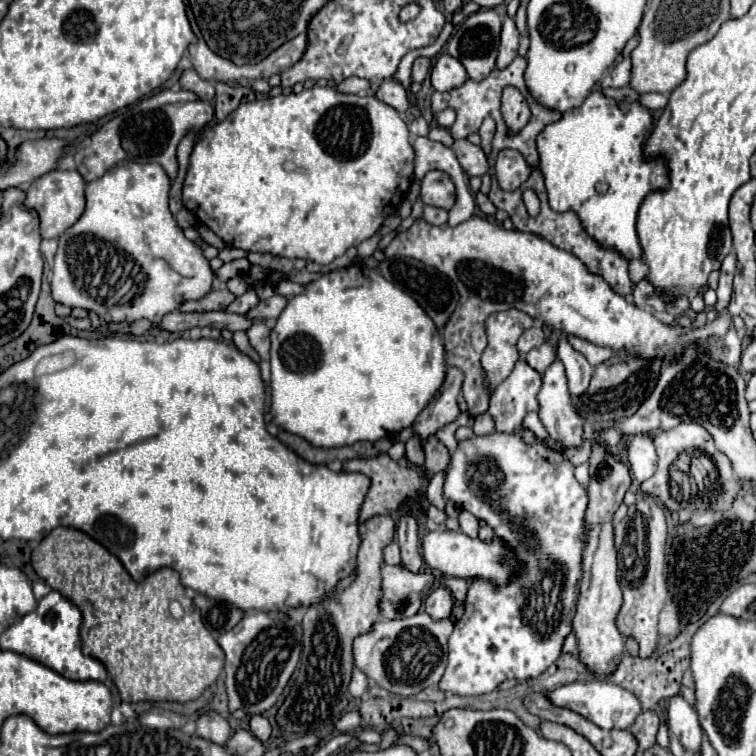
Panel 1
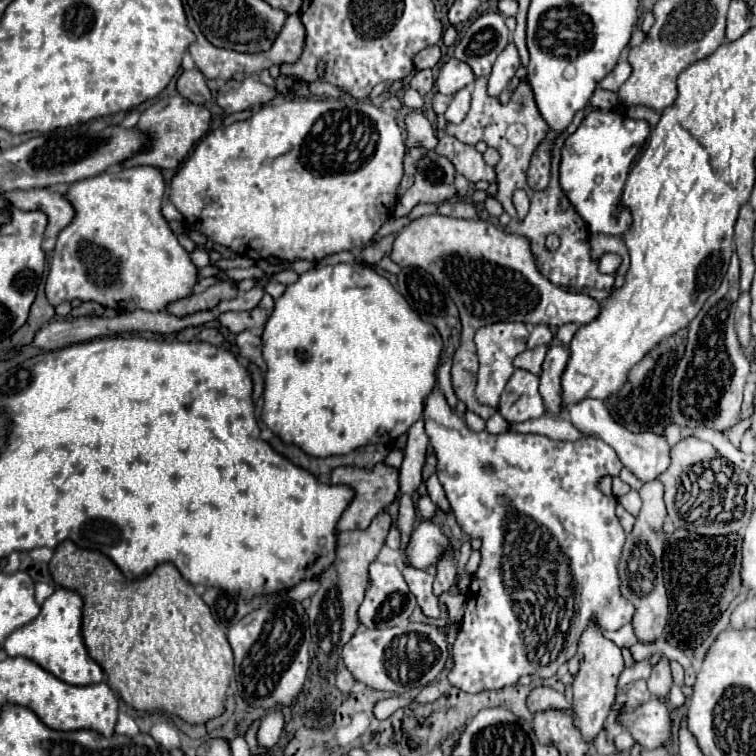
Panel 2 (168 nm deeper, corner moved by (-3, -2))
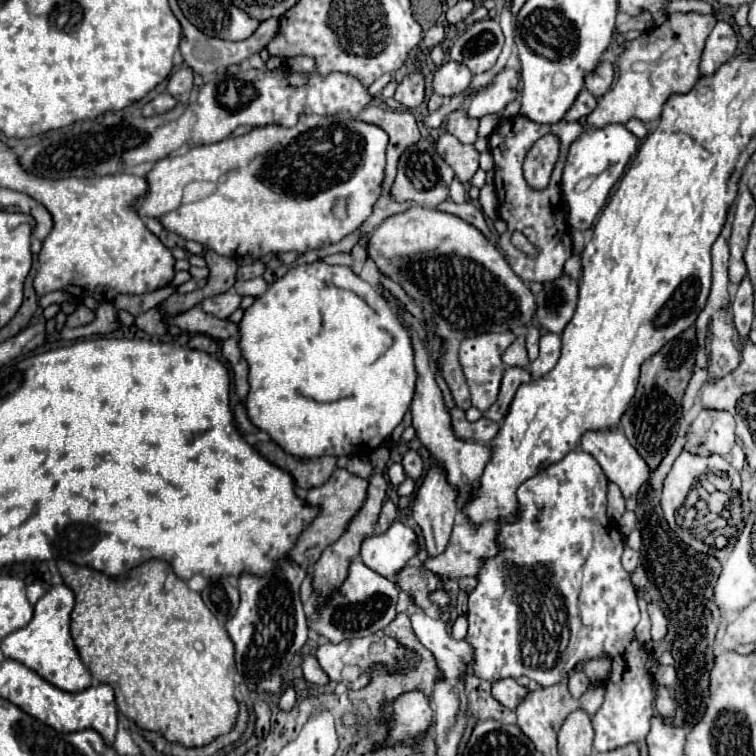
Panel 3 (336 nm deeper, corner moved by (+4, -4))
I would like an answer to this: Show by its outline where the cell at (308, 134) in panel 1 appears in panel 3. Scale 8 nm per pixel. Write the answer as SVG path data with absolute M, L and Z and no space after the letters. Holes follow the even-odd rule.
M340 114L340 116L300 116L298 124L292 128L280 128L280 126L264 126L264 128L254 128L252 132L238 136L238 138L226 138L222 142L216 144L202 144L202 146L192 146L176 156L168 156L158 160L152 170L146 174L146 182L148 182L148 190L142 196L142 202L136 200L136 212L144 218L156 218L160 220L160 224L168 230L174 232L178 236L182 236L184 240L194 240L200 242L202 246L228 256L228 258L238 258L238 256L266 256L270 252L280 254L280 252L298 252L304 254L308 250L316 250L328 244L336 244L342 238L346 238L348 234L352 234L358 226L362 226L362 222L372 214L372 206L380 196L380 184L384 180L384 166L386 166L386 146L388 146L388 134L374 126L374 124L366 124L366 122L358 122L348 114ZM196 180L210 180L216 182L216 192L198 200L198 202L190 202L190 204L182 204L182 190L186 184L196 182Z

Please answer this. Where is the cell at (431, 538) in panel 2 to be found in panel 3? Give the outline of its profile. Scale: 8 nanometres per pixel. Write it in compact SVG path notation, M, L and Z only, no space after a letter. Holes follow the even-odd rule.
M396 520L384 534L372 534L364 538L360 548L362 562L384 578L394 578L406 562L416 556L418 542L410 526Z

